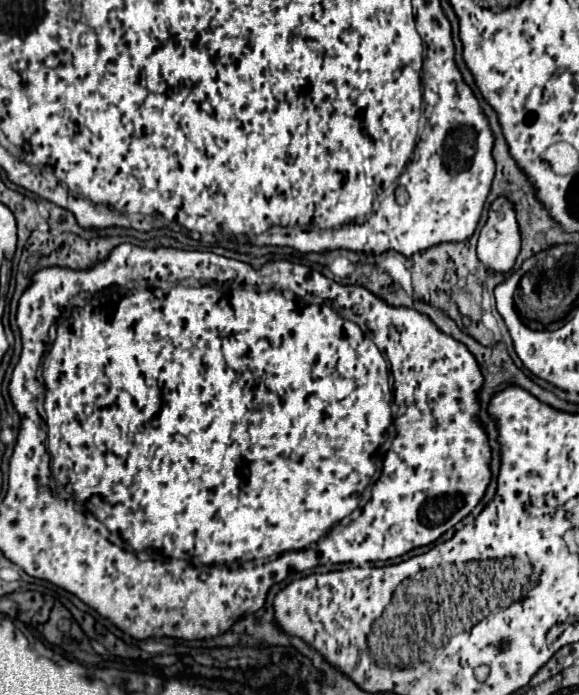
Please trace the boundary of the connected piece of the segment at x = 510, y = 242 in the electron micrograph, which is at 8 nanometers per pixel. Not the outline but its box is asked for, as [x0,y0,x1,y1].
[478,200,520,272]

